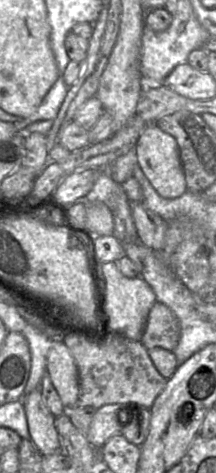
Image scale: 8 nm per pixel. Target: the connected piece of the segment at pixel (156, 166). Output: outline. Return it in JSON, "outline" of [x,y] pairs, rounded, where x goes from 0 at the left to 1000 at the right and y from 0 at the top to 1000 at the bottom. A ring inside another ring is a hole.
{"outline":[[[681,260],[625,317],[644,353],[745,416],[806,421],[866,402],[824,304],[801,288],[750,277],[718,260]]]}

